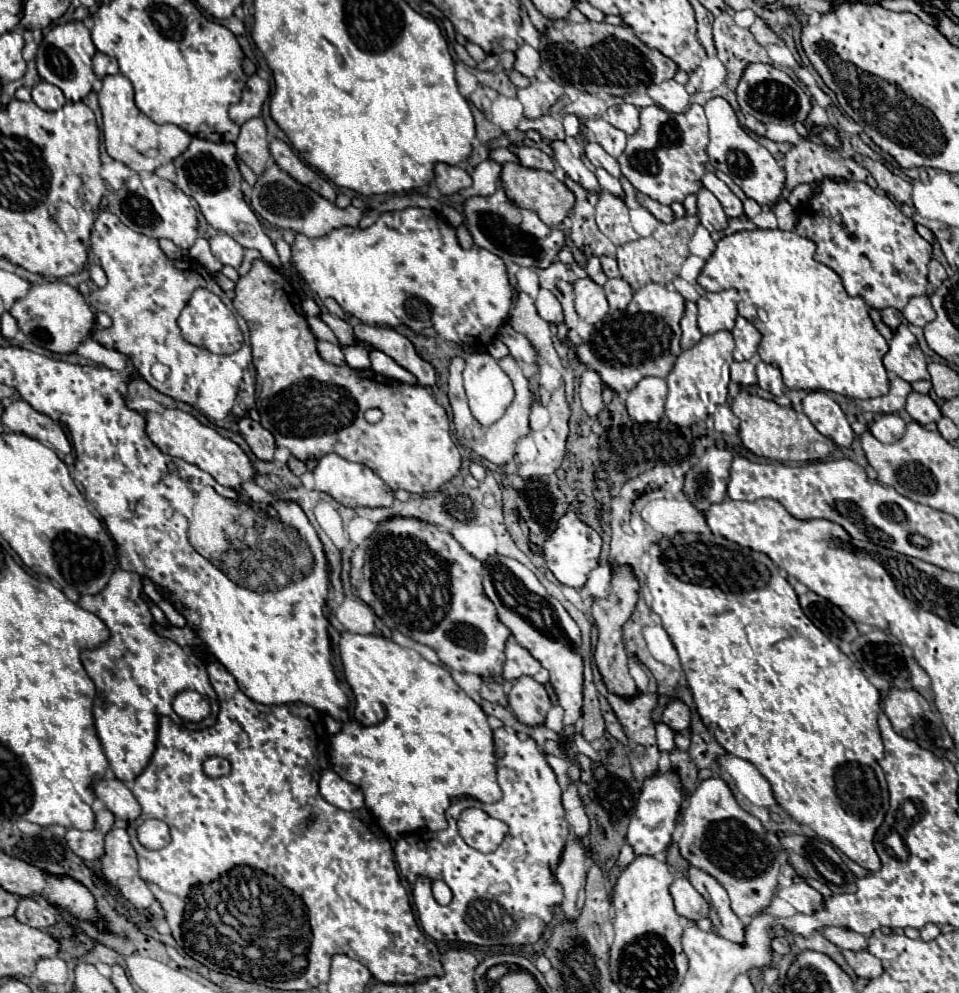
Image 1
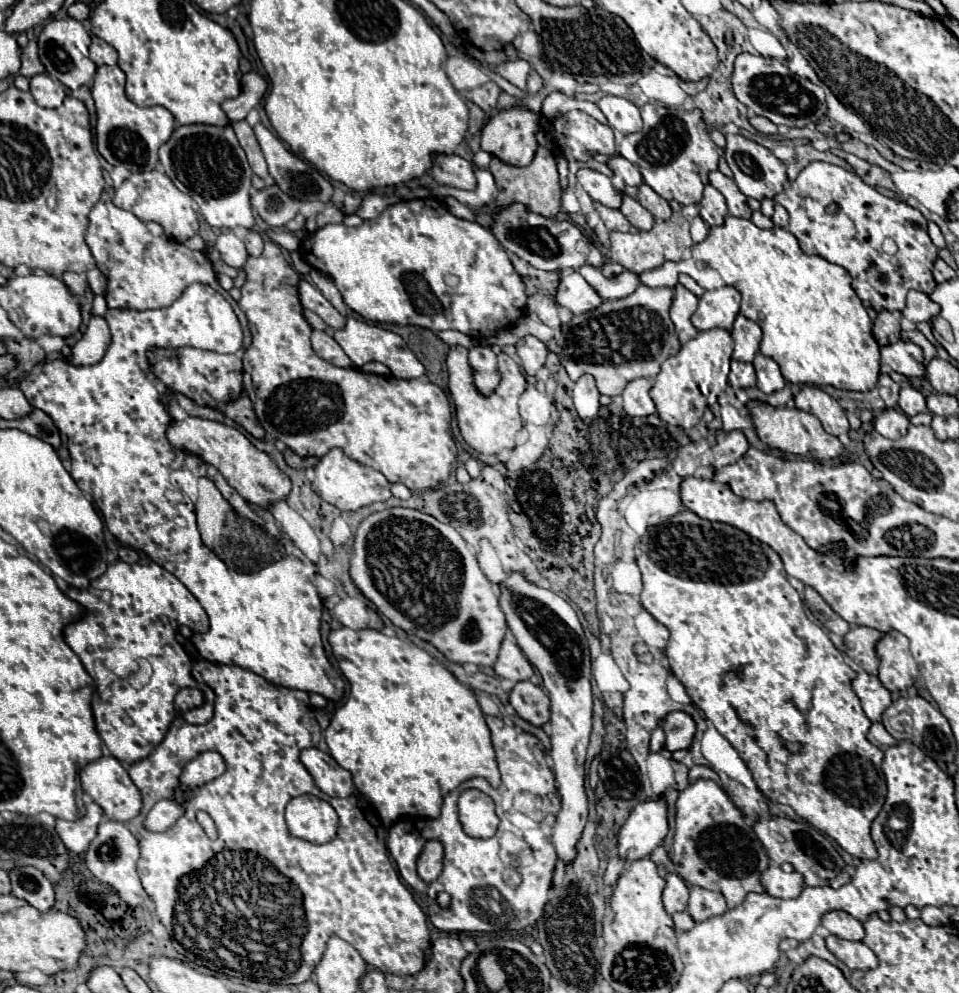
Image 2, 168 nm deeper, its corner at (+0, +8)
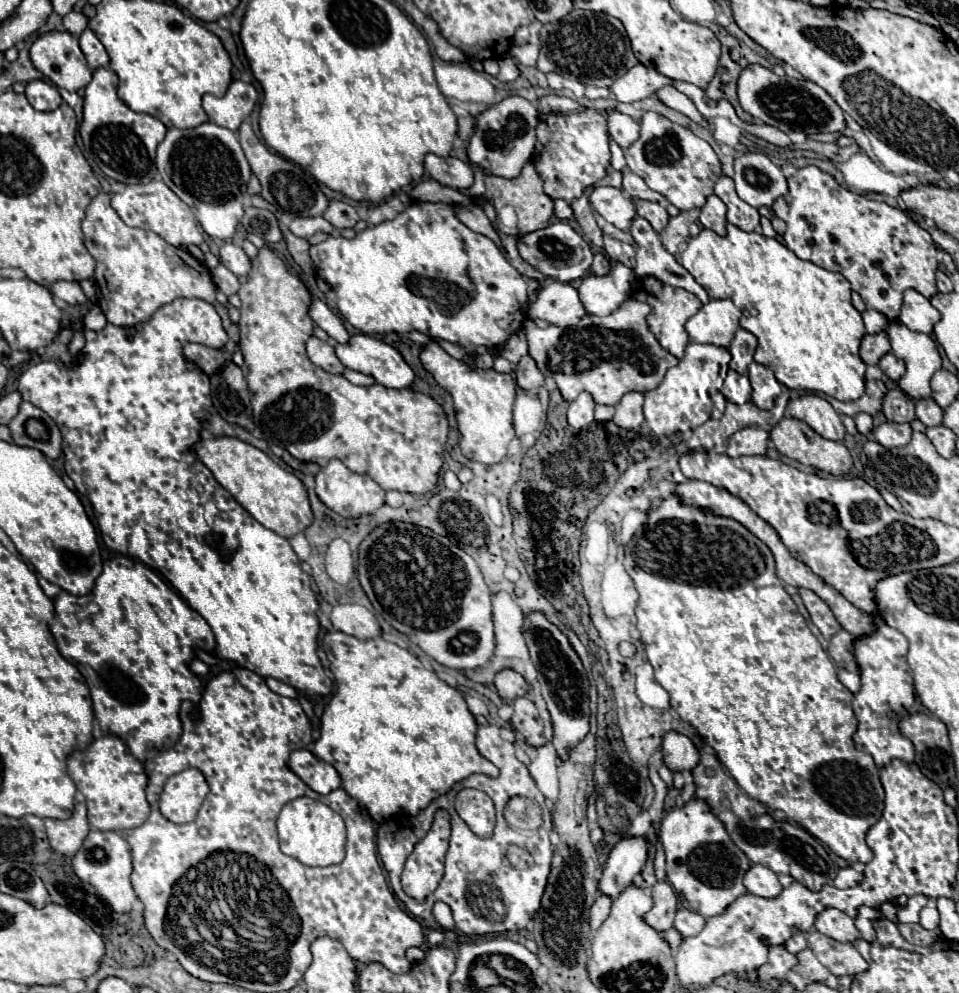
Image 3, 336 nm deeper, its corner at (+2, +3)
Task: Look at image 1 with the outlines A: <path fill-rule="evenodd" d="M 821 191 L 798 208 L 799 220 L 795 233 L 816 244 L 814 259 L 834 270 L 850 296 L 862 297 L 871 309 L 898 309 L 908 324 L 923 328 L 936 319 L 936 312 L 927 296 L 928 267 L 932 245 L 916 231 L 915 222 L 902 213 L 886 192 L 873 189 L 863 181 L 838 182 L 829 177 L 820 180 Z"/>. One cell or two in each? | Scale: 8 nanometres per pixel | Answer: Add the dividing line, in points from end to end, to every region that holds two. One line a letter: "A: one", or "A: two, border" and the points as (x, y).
A: two, border (926, 295), (914, 296), (901, 309), (901, 312)

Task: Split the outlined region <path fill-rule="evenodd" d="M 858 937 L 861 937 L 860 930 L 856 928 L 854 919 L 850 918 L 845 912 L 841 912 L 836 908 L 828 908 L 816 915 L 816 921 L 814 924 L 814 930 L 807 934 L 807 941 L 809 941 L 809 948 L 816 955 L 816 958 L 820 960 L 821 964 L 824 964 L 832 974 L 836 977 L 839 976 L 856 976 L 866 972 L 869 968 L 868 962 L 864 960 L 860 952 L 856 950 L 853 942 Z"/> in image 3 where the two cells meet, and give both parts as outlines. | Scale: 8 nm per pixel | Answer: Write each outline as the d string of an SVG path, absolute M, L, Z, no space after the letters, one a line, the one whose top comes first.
M828 908L816 915L814 930L842 943L853 943L861 937L854 919L836 908Z
M811 931L807 934L809 948L832 974L839 976L856 976L866 972L868 962L864 960L853 943L842 943L818 932Z

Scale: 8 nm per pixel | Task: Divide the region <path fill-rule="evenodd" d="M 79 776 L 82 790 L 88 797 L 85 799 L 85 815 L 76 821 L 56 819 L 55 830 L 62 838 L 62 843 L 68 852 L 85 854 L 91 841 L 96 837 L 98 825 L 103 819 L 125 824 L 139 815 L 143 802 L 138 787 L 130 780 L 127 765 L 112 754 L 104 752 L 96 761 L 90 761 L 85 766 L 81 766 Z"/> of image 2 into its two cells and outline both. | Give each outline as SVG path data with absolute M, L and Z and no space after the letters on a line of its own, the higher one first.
M104 752L96 761L90 761L85 766L81 766L79 776L86 797L100 805L104 819L125 824L139 815L143 807L141 793L135 783L130 780L127 765L112 754Z
M85 799L84 817L76 821L56 819L56 833L62 838L66 850L71 853L85 854L91 841L96 837L98 825L103 821L103 811L94 800Z

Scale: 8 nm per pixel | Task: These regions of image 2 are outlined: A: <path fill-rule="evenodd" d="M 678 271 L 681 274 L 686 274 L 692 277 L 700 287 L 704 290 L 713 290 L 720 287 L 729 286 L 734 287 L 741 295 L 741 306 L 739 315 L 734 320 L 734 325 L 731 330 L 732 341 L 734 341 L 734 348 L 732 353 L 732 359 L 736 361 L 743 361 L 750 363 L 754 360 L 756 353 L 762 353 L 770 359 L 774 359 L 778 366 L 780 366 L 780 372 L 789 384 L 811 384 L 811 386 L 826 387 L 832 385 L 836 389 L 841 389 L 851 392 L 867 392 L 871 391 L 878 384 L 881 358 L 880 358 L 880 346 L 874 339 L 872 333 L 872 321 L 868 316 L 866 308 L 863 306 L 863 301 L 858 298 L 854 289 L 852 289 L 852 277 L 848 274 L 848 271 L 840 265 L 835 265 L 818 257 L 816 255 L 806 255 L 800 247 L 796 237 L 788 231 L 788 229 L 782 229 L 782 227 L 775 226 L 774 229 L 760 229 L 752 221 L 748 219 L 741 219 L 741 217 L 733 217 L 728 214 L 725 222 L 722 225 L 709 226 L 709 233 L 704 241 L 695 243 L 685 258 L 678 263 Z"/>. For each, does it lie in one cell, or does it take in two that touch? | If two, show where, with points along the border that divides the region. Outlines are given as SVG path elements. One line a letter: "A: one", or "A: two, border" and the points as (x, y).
A: two, border (739, 314), (743, 314), (752, 320), (761, 330), (759, 351)

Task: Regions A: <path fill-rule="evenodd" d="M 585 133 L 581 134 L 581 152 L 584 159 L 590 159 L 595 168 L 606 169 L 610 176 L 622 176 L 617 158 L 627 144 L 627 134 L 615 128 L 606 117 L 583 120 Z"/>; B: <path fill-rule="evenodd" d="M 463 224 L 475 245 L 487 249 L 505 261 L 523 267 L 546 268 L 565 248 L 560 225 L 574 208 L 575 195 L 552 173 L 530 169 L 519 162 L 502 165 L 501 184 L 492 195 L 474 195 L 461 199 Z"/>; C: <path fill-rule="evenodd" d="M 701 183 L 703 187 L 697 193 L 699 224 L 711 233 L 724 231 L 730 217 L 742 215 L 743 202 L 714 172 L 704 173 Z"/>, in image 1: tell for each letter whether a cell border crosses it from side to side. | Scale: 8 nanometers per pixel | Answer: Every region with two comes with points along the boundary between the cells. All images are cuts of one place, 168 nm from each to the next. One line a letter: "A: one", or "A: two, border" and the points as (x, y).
A: two, border (582, 145), (589, 141), (597, 142), (616, 158)
B: two, border (501, 184), (505, 194), (515, 204), (529, 208), (546, 224), (559, 228)
C: two, border (703, 187), (719, 202), (728, 218)

